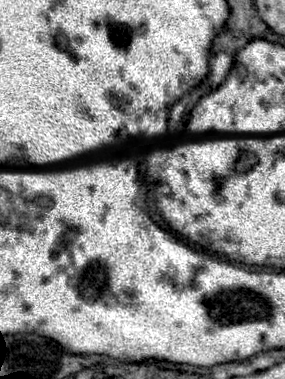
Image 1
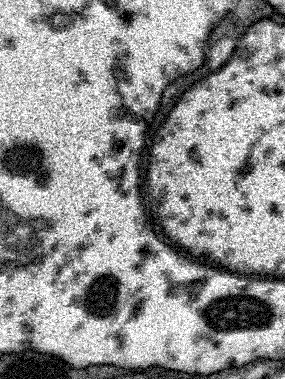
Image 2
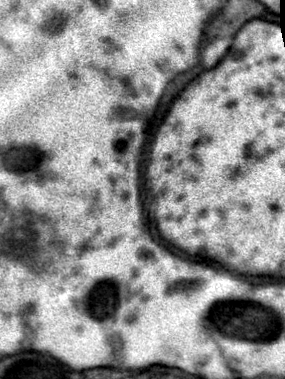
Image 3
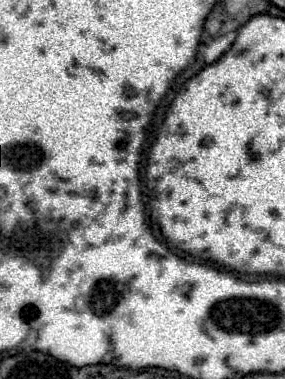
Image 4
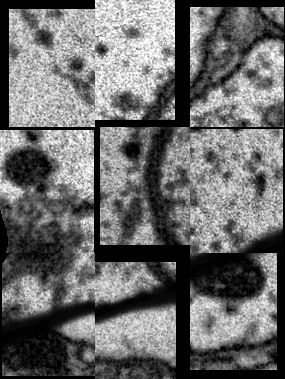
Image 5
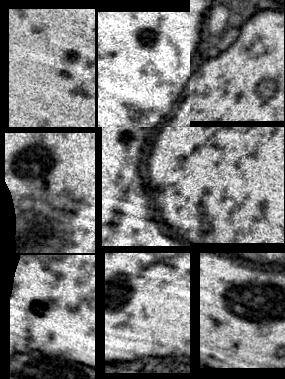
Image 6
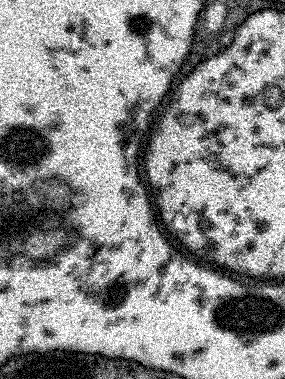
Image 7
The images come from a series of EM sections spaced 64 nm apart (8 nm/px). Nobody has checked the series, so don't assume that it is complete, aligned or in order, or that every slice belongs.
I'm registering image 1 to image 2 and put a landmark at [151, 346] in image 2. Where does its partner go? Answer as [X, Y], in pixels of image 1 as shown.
[150, 337]

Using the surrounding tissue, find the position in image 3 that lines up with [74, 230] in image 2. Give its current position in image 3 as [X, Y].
[74, 229]

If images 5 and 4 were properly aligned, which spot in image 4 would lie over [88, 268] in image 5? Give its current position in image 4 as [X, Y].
[80, 257]

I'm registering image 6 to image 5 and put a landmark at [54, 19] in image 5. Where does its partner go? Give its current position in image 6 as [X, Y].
[51, 13]

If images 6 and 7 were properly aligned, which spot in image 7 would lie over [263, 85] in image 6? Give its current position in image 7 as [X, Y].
[269, 91]

